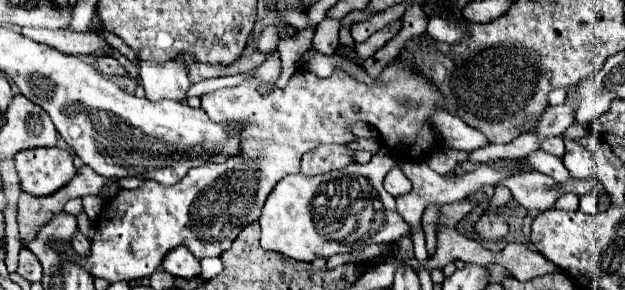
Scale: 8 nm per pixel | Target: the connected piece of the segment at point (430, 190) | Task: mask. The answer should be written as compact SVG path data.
M418 160L418 162L402 162L400 168L412 180L412 192L402 194L402 196L396 196L396 208L398 208L398 214L412 226L414 257L418 258L420 262L428 258L425 234L421 226L422 214L424 214L424 210L428 206L440 204L440 202L448 202L450 204L450 202L464 200L464 198L480 192L484 186L496 186L498 180L510 176L508 170L502 170L502 168L496 168L496 166L488 166L488 164L482 164L474 172L468 172L464 176L442 176L442 174L436 174L424 160Z

